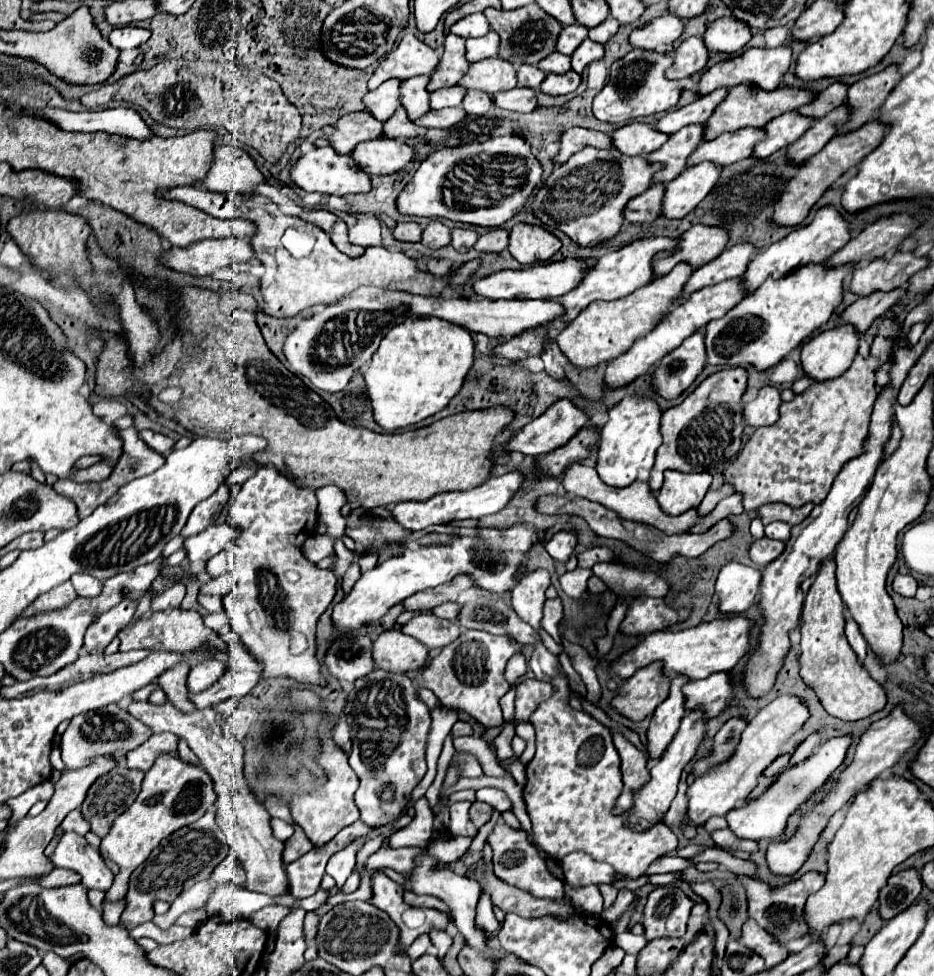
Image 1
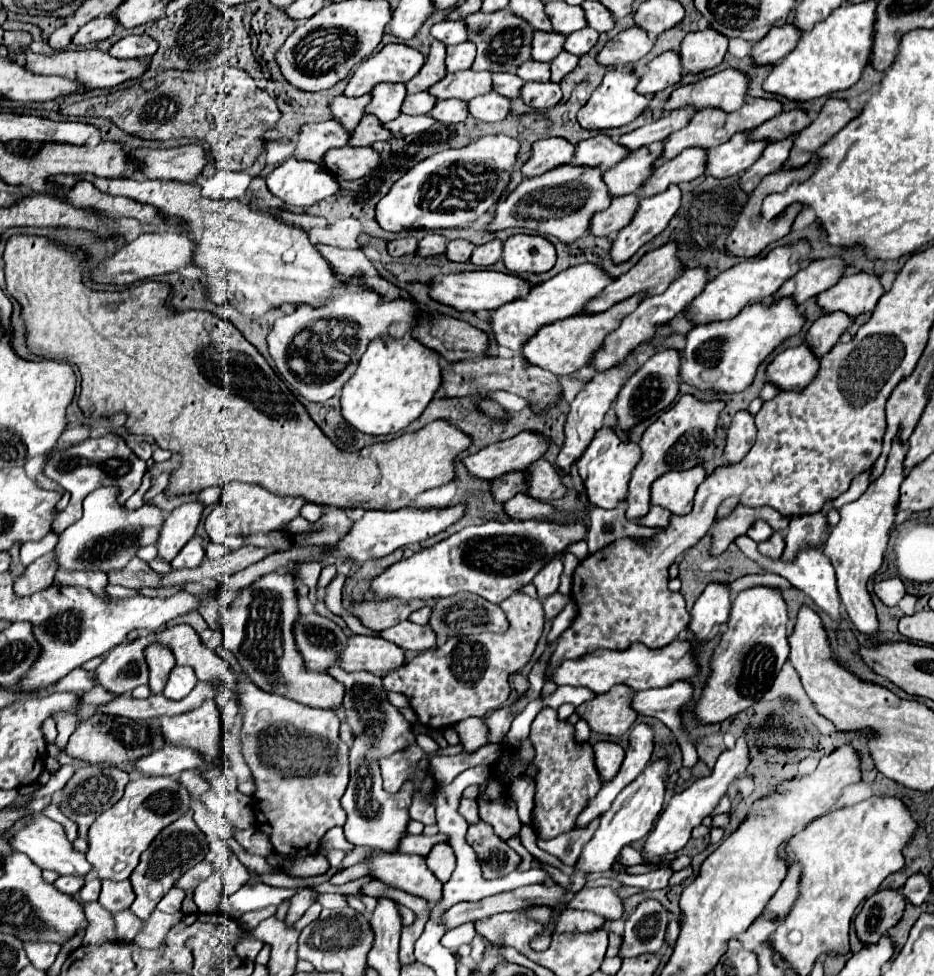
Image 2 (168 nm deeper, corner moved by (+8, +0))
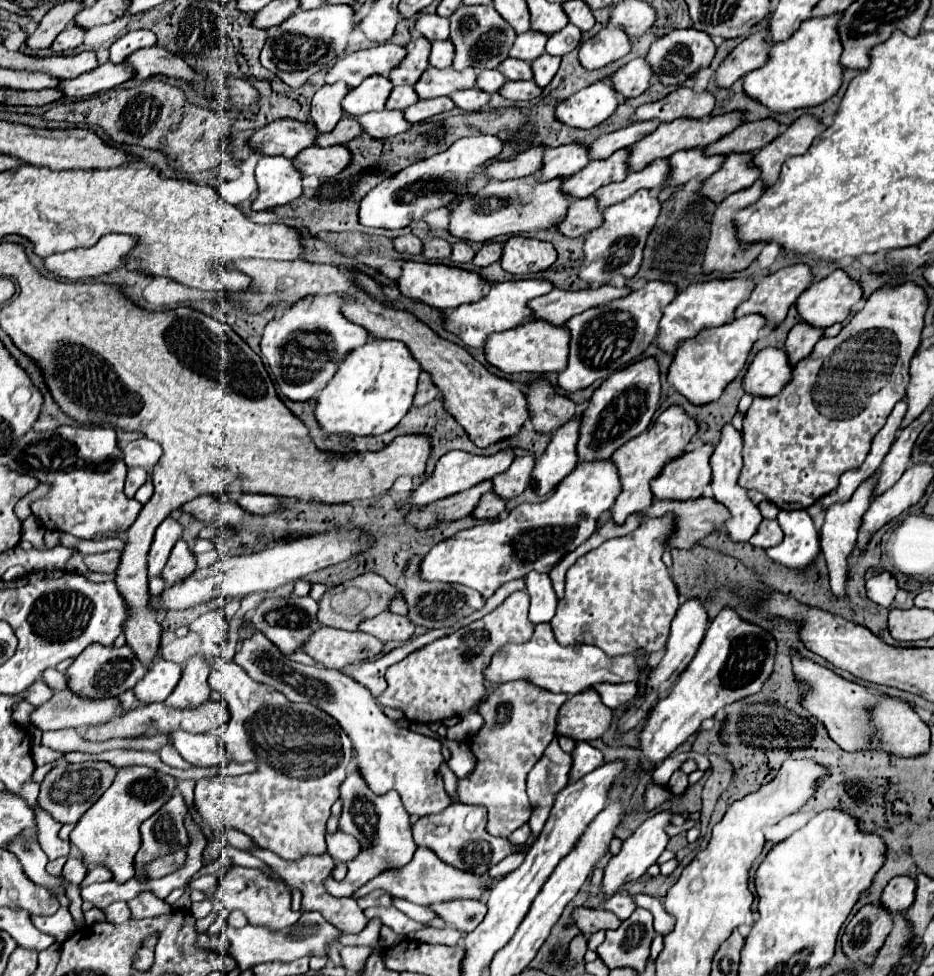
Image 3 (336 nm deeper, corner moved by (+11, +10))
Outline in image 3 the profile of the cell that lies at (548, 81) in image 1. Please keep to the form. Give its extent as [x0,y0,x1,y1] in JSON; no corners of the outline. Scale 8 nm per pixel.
[498,81,542,101]

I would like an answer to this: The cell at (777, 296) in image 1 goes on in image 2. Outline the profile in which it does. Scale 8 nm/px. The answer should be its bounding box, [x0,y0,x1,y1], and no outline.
[681,297,803,393]

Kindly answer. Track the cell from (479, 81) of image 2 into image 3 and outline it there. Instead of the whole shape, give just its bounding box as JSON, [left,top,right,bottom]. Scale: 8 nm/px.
[414,67,476,99]

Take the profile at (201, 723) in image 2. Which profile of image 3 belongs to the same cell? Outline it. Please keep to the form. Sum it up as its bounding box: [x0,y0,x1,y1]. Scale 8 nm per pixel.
[164,653,211,709]

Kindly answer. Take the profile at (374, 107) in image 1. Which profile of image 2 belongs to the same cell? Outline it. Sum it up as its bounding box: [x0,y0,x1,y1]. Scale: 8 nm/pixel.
[331,93,371,131]

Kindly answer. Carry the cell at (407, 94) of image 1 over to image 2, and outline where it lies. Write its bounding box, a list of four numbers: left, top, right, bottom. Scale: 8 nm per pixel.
[367,83,407,123]

